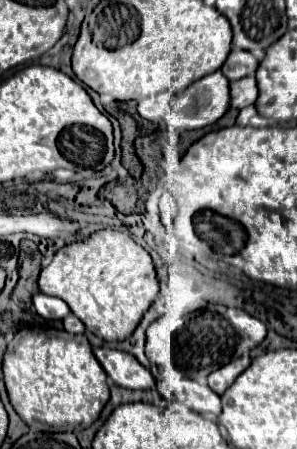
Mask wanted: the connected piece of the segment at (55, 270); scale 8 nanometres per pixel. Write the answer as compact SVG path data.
M114 229L96 231L86 241L62 247L52 263L42 269L38 287L42 293L66 301L86 329L104 341L128 339L160 289L148 251Z

